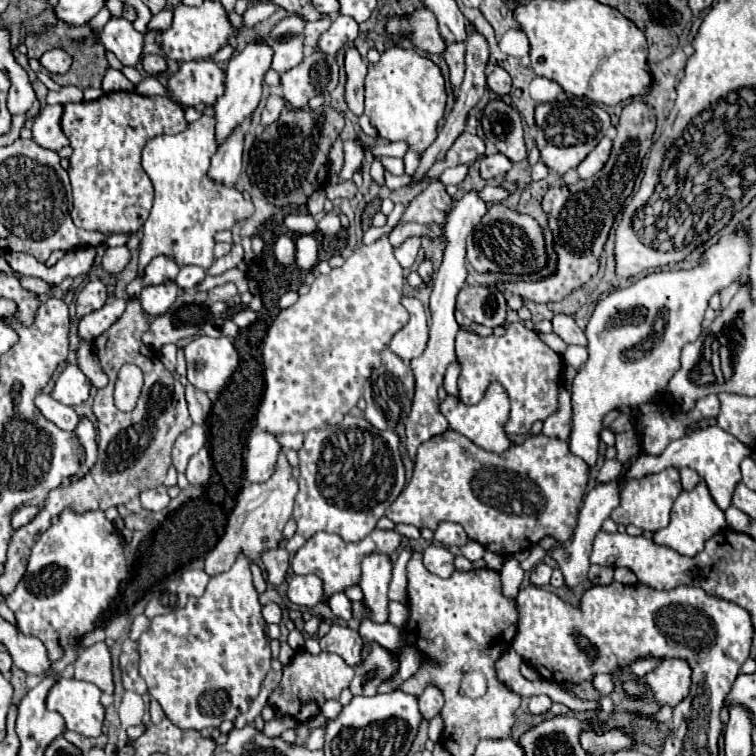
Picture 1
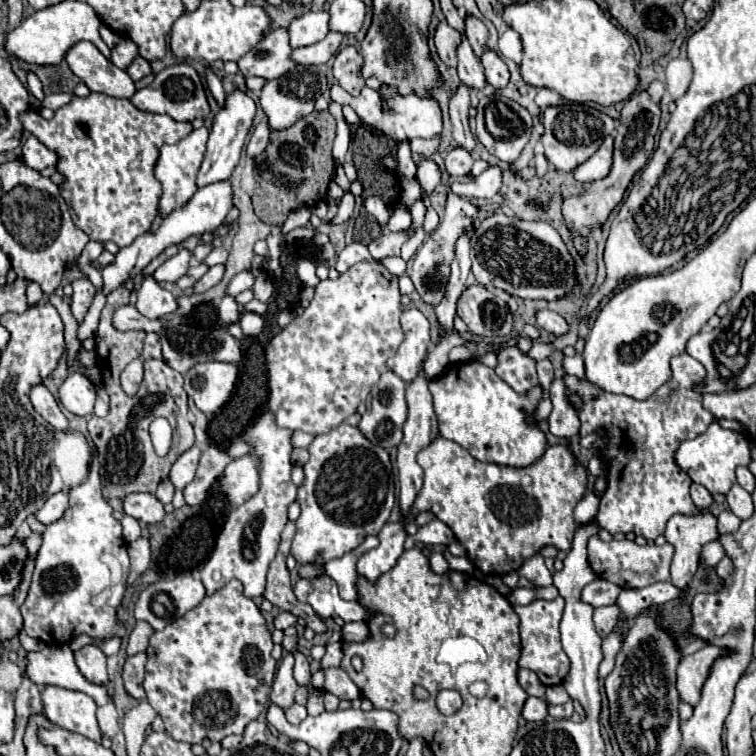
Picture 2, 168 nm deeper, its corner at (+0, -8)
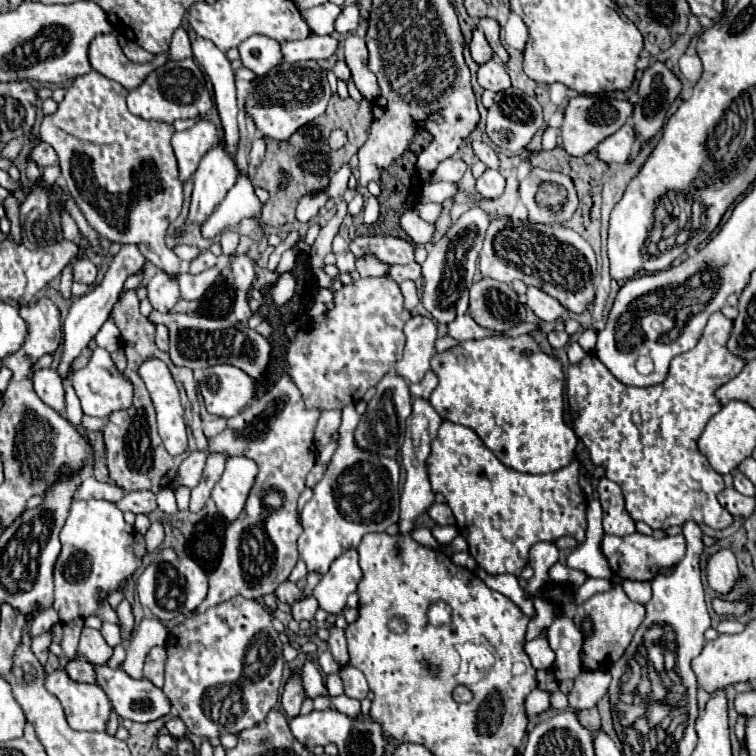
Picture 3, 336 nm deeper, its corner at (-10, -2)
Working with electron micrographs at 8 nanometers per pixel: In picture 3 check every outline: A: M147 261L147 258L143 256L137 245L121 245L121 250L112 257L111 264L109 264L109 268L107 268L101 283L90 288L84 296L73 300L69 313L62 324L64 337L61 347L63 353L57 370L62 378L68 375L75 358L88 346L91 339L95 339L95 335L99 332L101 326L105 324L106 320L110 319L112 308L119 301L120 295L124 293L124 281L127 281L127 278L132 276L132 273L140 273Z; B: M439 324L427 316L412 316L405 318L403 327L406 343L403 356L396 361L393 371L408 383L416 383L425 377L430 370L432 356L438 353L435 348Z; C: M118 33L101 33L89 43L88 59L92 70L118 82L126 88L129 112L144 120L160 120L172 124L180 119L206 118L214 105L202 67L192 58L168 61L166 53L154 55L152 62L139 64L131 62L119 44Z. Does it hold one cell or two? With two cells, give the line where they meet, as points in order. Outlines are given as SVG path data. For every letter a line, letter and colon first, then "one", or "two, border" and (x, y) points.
A: one
B: one
C: two, border (167, 60), (153, 70), (136, 87), (128, 91)

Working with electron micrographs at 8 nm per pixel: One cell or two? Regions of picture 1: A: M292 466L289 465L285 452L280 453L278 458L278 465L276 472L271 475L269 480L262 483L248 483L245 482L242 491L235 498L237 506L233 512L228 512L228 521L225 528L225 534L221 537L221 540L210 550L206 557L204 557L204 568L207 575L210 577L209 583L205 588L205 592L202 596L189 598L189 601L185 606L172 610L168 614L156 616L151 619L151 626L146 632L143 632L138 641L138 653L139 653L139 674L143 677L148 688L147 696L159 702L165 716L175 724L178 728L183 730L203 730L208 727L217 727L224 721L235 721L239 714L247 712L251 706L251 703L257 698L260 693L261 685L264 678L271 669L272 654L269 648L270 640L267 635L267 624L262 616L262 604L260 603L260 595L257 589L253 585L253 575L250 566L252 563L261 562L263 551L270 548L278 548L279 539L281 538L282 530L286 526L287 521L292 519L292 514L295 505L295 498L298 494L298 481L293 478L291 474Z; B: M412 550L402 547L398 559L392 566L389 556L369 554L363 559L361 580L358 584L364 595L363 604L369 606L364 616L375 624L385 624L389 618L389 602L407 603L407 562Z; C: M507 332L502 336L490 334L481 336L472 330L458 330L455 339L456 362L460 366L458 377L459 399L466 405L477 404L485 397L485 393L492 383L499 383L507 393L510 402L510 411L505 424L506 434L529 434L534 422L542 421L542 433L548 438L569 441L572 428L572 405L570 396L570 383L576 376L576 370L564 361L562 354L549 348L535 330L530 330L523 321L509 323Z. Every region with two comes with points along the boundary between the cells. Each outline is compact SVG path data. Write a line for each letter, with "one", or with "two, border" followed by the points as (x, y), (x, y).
A: two, border (251, 563), (240, 551), (233, 558), (229, 567), (210, 577)
B: two, border (392, 566), (390, 570), (391, 579), (388, 582), (386, 594), (390, 600)
C: two, border (564, 361), (558, 395), (558, 409), (542, 421)

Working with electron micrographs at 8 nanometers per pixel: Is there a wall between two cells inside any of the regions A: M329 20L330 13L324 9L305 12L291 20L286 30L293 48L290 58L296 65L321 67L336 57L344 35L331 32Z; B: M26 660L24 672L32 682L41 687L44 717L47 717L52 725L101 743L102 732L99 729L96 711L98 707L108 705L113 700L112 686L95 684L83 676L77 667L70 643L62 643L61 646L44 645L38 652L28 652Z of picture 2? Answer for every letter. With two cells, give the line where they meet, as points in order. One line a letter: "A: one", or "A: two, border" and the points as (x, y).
A: two, border (329, 30), (315, 43), (293, 49)
B: two, border (41, 688), (50, 684), (83, 691), (98, 706)

